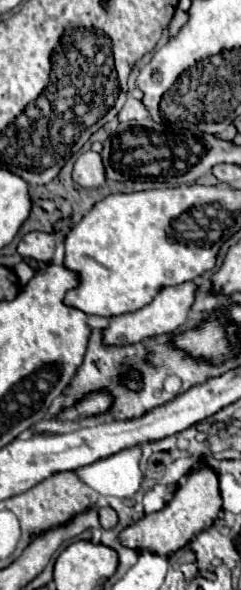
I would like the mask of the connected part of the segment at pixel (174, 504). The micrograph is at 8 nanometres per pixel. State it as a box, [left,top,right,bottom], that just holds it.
[120,467,222,557]

